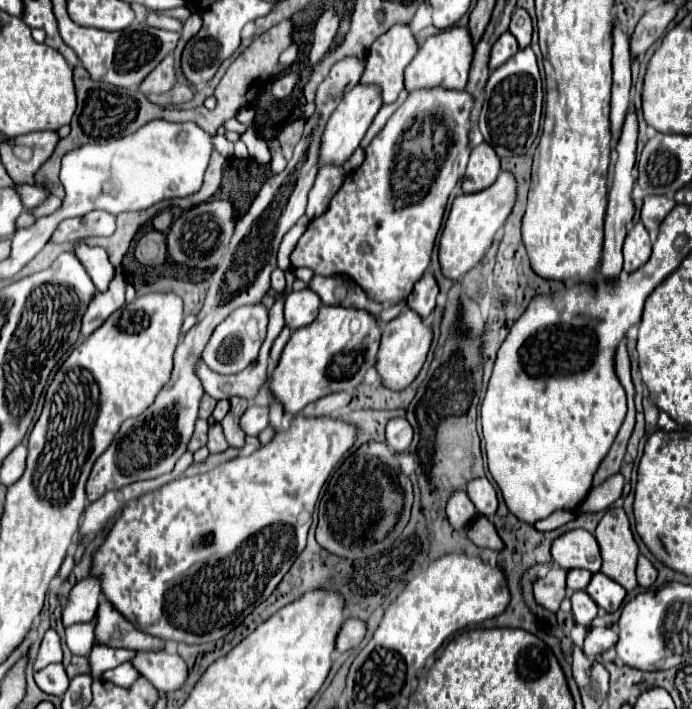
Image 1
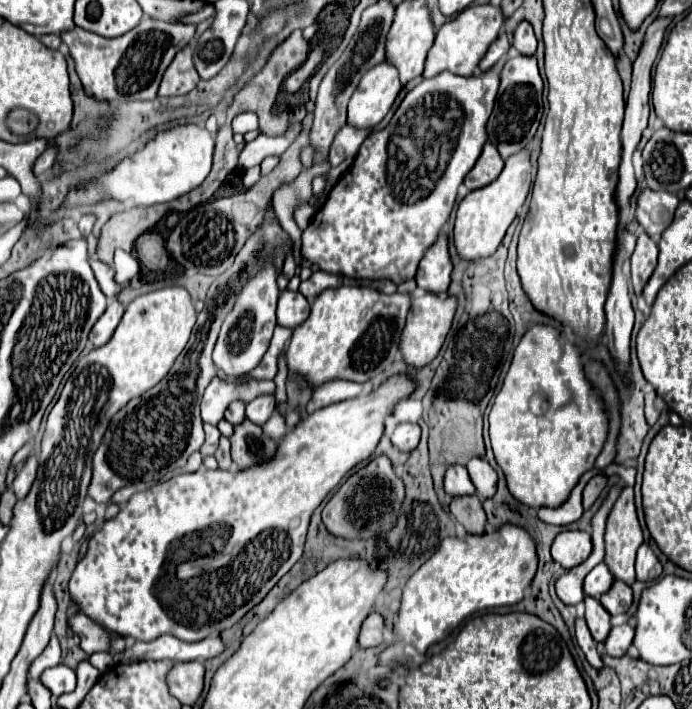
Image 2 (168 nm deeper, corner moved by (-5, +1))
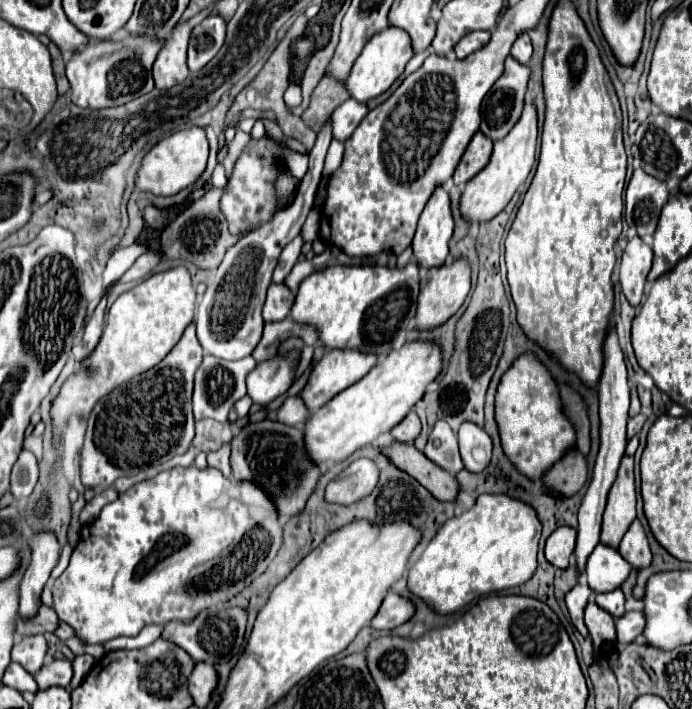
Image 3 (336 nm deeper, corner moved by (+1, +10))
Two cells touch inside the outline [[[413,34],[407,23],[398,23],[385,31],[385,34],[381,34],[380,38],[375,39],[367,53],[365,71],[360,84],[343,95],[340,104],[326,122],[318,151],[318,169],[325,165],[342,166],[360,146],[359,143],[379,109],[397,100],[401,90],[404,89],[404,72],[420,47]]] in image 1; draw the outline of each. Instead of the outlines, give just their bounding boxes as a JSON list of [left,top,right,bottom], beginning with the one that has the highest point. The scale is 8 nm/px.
[[361,23,418,104],[318,83,383,169]]

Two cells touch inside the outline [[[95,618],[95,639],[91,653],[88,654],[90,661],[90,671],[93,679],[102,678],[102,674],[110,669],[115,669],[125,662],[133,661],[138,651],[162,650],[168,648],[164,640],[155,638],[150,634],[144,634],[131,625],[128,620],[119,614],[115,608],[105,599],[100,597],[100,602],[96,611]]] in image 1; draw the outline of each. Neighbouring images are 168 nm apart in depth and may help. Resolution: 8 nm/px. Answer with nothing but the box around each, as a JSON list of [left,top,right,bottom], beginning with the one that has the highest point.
[[94,597,168,651],[88,645,138,679]]

